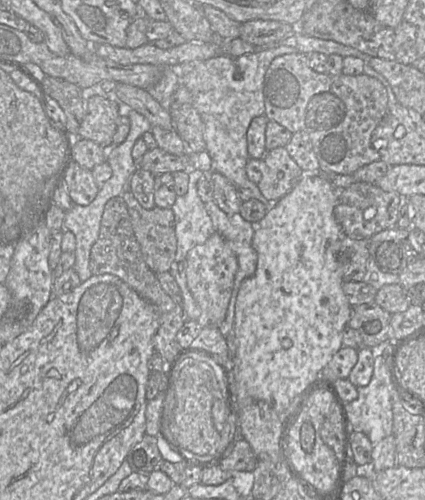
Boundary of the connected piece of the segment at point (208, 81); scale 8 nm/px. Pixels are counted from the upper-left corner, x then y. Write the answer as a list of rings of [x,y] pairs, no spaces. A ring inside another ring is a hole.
[[[279,45],[254,53],[247,53],[236,58],[231,56],[217,56],[206,61],[189,61],[176,64],[175,71],[179,77],[179,86],[185,86],[192,94],[192,106],[200,114],[205,126],[204,141],[206,150],[211,158],[210,172],[218,172],[225,176],[236,187],[244,187],[251,191],[253,198],[264,203],[266,210],[271,210],[277,201],[267,200],[246,174],[246,165],[250,159],[247,148],[247,130],[253,118],[265,115],[264,80],[271,62],[278,56],[299,52],[290,45]],[[235,73],[242,75],[241,80],[235,79]]]

